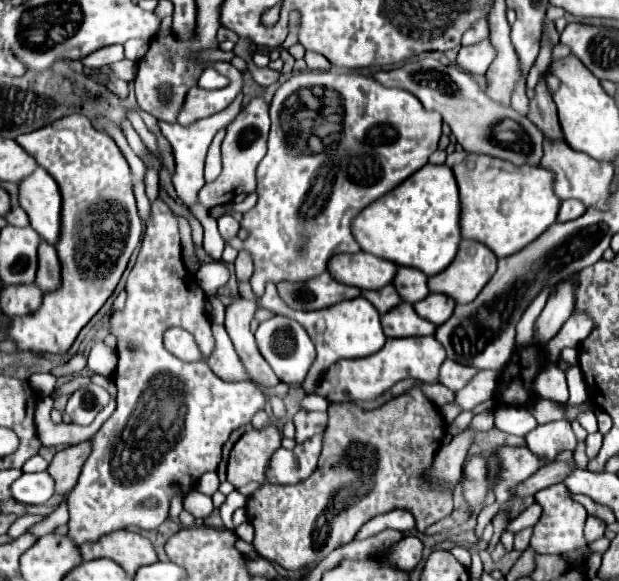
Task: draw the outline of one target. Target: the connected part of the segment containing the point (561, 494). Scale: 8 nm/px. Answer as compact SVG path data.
M556 484L556 486L548 486L544 490L540 490L536 496L536 502L542 506L542 518L538 520L538 524L534 526L534 534L530 540L530 546L536 552L558 552L564 554L568 550L586 546L584 542L584 522L586 522L586 510L582 504L578 504L570 490L564 484Z

